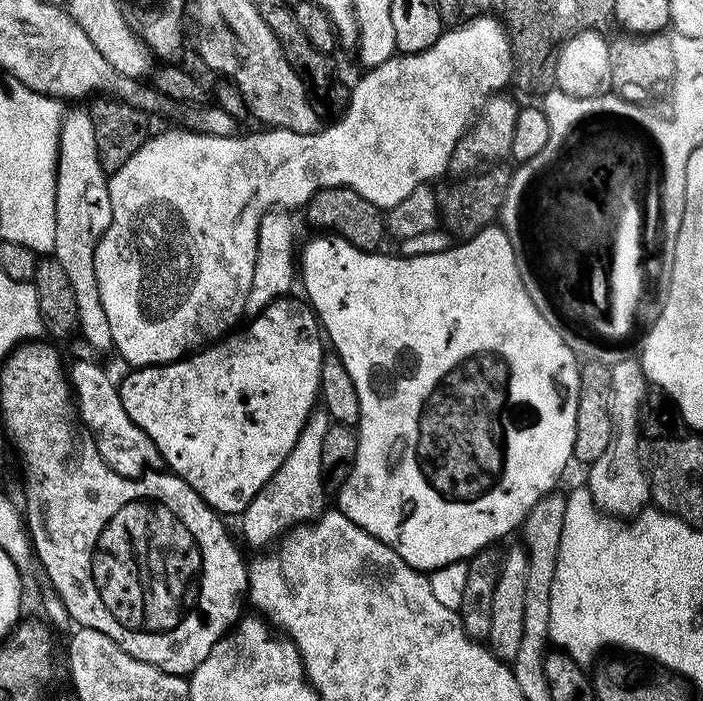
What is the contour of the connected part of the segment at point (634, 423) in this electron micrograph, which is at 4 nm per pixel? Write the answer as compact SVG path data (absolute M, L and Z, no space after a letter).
M627 358L611 365L610 374L610 418L612 437L610 446L602 458L598 458L587 469L586 487L594 498L596 507L613 518L631 518L649 503L648 476L640 465L640 407L650 391L644 366L639 359Z

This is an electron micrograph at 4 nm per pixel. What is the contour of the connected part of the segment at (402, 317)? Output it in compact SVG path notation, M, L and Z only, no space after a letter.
M489 226L483 228L481 232L467 237L463 242L456 242L443 250L438 250L434 254L422 254L421 256L401 256L399 254L383 256L383 251L380 250L363 252L335 234L316 234L316 237L305 246L304 253L302 252L303 248L298 256L298 276L301 281L304 279L305 294L303 293L303 295L306 297L307 303L311 304L312 311L315 312L316 319L320 322L323 335L326 337L331 351L340 355L342 366L346 366L346 371L350 373L350 378L354 378L354 390L358 390L360 422L356 428L356 457L354 458L354 466L350 470L344 485L340 487L339 492L335 493L334 500L340 503L337 504L338 510L342 514L346 514L346 518L350 518L350 522L354 522L354 526L362 526L362 530L366 530L366 534L378 538L383 544L394 549L398 554L398 558L405 560L411 568L425 574L431 574L437 568L445 568L447 564L459 564L467 561L477 552L489 547L494 542L491 540L500 540L503 536L510 535L515 528L517 531L523 525L527 515L530 514L531 508L543 496L551 493L557 487L555 484L559 482L560 475L567 470L568 464L571 465L573 463L574 426L578 418L578 390L580 389L582 364L578 356L572 352L570 346L562 340L558 330L554 330L554 326L550 326L550 322L546 322L546 318L542 318L542 314L538 314L538 306L532 301L530 294L526 294L526 286L522 286L520 267L515 260L514 246L510 246L510 238L504 233L503 227Z

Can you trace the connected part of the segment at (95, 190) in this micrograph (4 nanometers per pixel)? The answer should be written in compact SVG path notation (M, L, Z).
M76 108L65 115L64 121L60 124L60 157L56 159L56 205L54 206L54 246L52 252L54 259L62 266L62 270L66 270L66 279L70 282L70 290L74 292L74 306L76 307L76 326L79 335L84 335L84 340L96 352L109 351L112 348L112 335L110 334L110 322L106 319L106 310L102 310L102 296L98 294L98 282L94 278L94 254L98 242L102 238L102 234L110 226L110 218L112 217L112 207L110 206L110 194L108 193L109 177L106 175L104 168L100 164L100 159L96 153L96 143L94 142L94 126L92 125L92 113L80 108Z

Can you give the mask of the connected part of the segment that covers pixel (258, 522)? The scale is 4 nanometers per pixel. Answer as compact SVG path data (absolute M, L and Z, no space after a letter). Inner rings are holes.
M323 406L312 409L306 426L302 426L302 434L298 434L298 442L294 442L294 450L286 454L286 462L278 466L270 482L266 482L266 486L258 490L250 506L246 506L246 510L239 517L245 545L248 543L252 548L260 548L256 550L267 549L293 528L307 524L320 515L326 499L322 482L322 441L329 423L328 411Z

